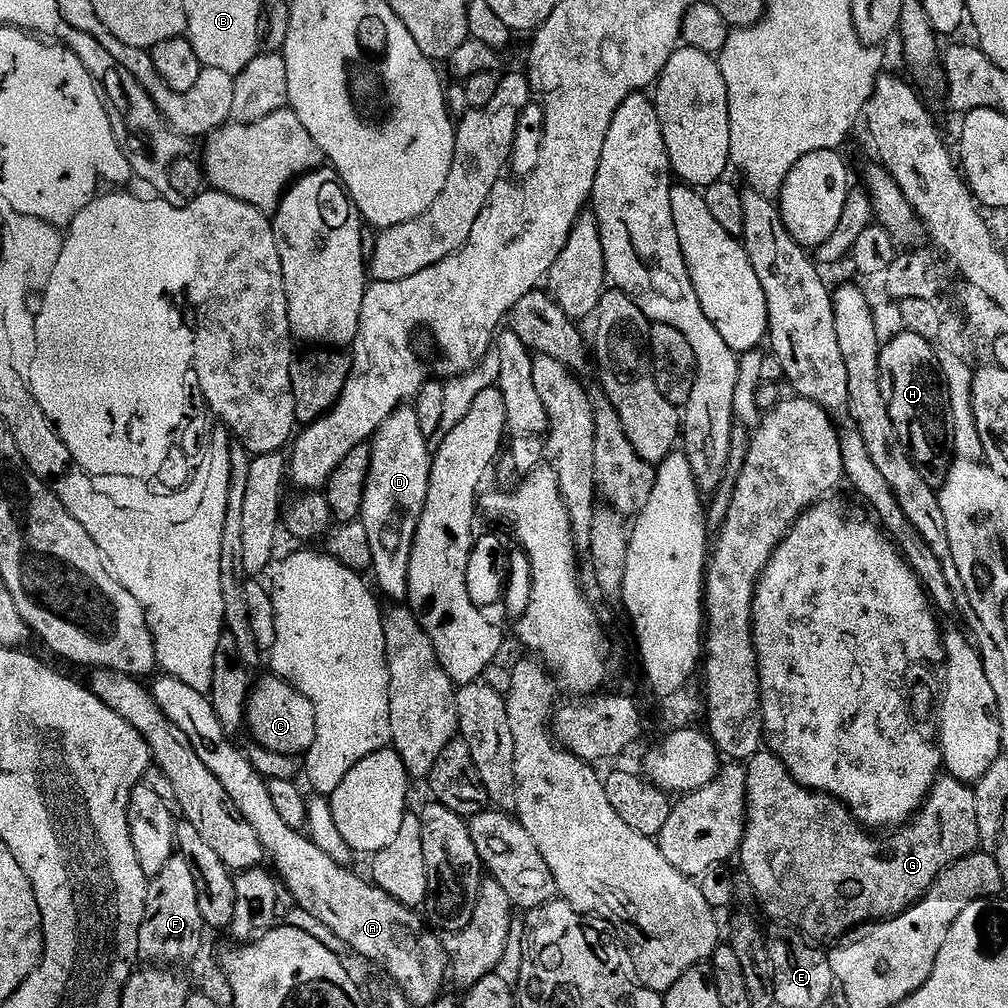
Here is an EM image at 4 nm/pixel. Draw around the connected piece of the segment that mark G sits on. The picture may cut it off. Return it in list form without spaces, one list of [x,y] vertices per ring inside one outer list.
[[[761,750],[758,754],[754,754],[751,760],[747,761],[744,786],[746,789],[746,823],[744,825],[744,841],[740,843],[738,853],[738,861],[740,860],[741,866],[744,867],[744,876],[748,879],[748,884],[752,887],[757,902],[764,907],[765,914],[770,919],[776,920],[772,922],[779,922],[781,925],[803,934],[812,942],[820,942],[816,940],[832,940],[831,942],[836,942],[862,924],[886,920],[900,915],[928,891],[930,885],[940,877],[940,873],[946,871],[949,866],[961,860],[962,857],[971,856],[973,852],[980,848],[977,813],[974,807],[974,788],[965,781],[955,780],[947,774],[941,775],[933,784],[932,791],[924,797],[920,811],[903,826],[897,827],[887,834],[873,834],[855,820],[852,813],[849,812],[847,804],[835,800],[833,796],[828,796],[825,792],[813,792],[810,788],[803,788],[790,774],[790,770],[786,770],[786,766],[771,750]]]

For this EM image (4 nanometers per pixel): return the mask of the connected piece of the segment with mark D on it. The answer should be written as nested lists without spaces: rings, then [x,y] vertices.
[[[401,406],[394,410],[394,414],[390,414],[390,418],[386,418],[386,422],[382,422],[382,426],[376,431],[376,435],[372,437],[370,441],[370,447],[372,450],[372,457],[370,458],[370,470],[368,471],[368,481],[364,487],[364,501],[360,507],[360,514],[358,520],[365,524],[367,537],[370,540],[370,549],[373,554],[373,564],[371,568],[371,575],[376,575],[375,587],[379,589],[381,593],[385,592],[386,595],[392,599],[392,602],[404,602],[408,599],[408,571],[410,570],[410,554],[412,553],[412,543],[416,537],[416,531],[418,530],[418,522],[420,516],[424,513],[424,507],[426,506],[426,498],[428,497],[428,483],[430,482],[430,474],[432,473],[432,456],[430,455],[430,448],[428,452],[428,444],[430,444],[429,437],[422,434],[422,430],[418,427],[418,414],[415,407]]]

